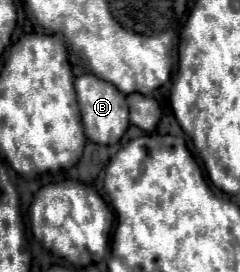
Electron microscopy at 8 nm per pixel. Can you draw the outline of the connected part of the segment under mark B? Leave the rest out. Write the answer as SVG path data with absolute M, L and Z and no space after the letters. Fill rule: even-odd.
M92 74L78 76L74 86L76 86L78 104L80 104L80 110L82 110L84 132L88 136L88 140L92 140L96 144L116 144L130 126L126 96L120 94L114 84L108 84L106 80L100 80Z

